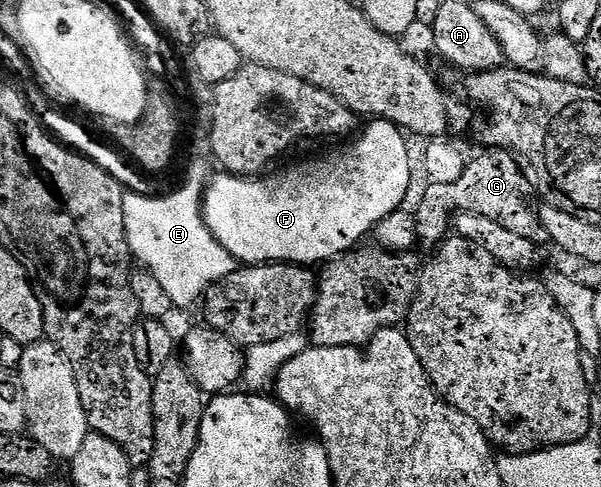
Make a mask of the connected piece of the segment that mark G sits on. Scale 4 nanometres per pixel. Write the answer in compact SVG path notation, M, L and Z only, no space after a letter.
M501 150L483 151L483 156L478 156L469 161L464 170L464 174L456 182L451 184L430 184L427 192L423 194L422 201L418 204L418 210L413 213L415 222L418 226L418 239L422 244L434 244L438 246L447 239L448 233L452 228L452 217L461 212L471 212L472 214L483 215L492 218L506 230L512 230L520 238L530 239L537 246L547 243L548 237L544 226L540 222L538 213L534 206L530 206L530 200L526 197L526 188L528 192L528 181L520 167L519 161L514 153Z

